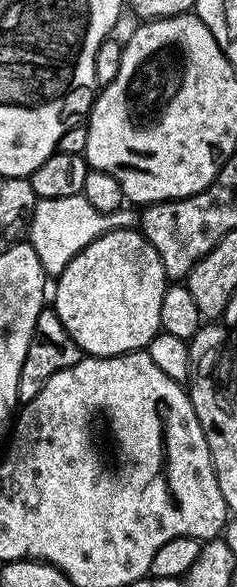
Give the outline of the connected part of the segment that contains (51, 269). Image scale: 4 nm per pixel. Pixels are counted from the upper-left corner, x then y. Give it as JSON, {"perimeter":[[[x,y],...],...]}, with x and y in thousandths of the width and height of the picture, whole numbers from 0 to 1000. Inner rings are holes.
{"perimeter":[[[342,332],[321,337],[236,337],[232,341],[165,341],[152,351],[143,375],[127,382],[118,397],[118,414],[152,426],[169,446],[186,453],[198,472],[241,474],[270,467],[283,457],[354,424],[388,419],[439,400],[498,399],[519,392],[586,380],[591,368],[578,359],[519,358],[477,361],[451,368],[430,368],[388,344],[371,344],[363,336]]]}

